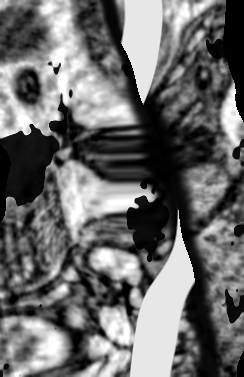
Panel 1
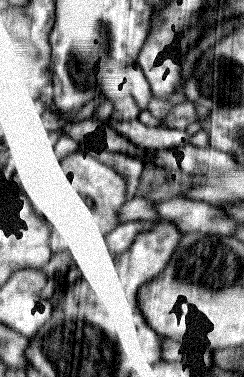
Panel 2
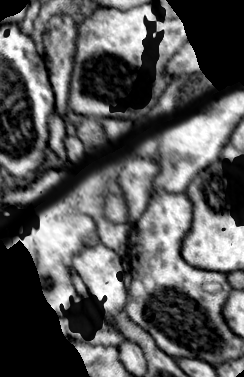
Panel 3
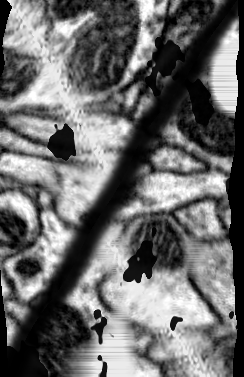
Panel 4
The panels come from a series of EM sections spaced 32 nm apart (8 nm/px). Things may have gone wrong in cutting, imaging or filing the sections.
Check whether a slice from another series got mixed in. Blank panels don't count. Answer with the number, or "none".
1

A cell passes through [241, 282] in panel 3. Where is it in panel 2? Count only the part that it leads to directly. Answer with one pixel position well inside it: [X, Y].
[173, 353]

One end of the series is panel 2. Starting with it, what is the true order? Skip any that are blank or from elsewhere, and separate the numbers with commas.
2, 4, 3

